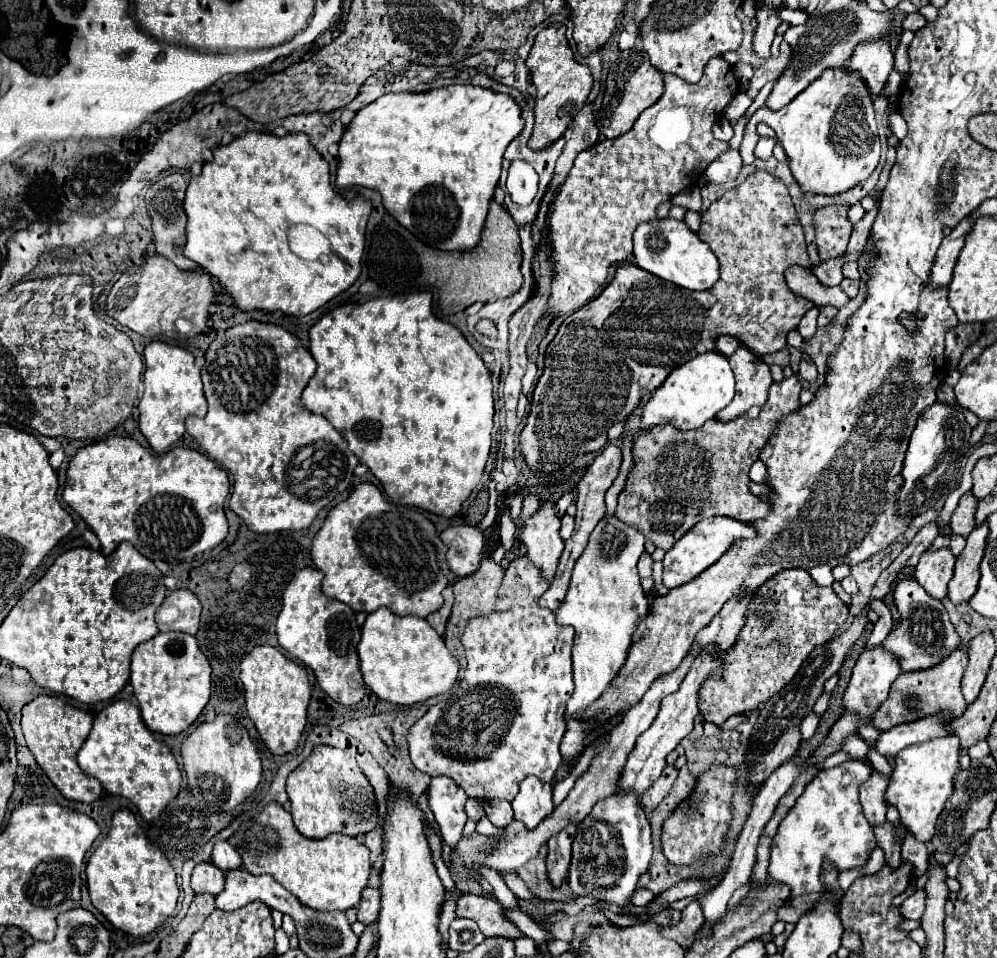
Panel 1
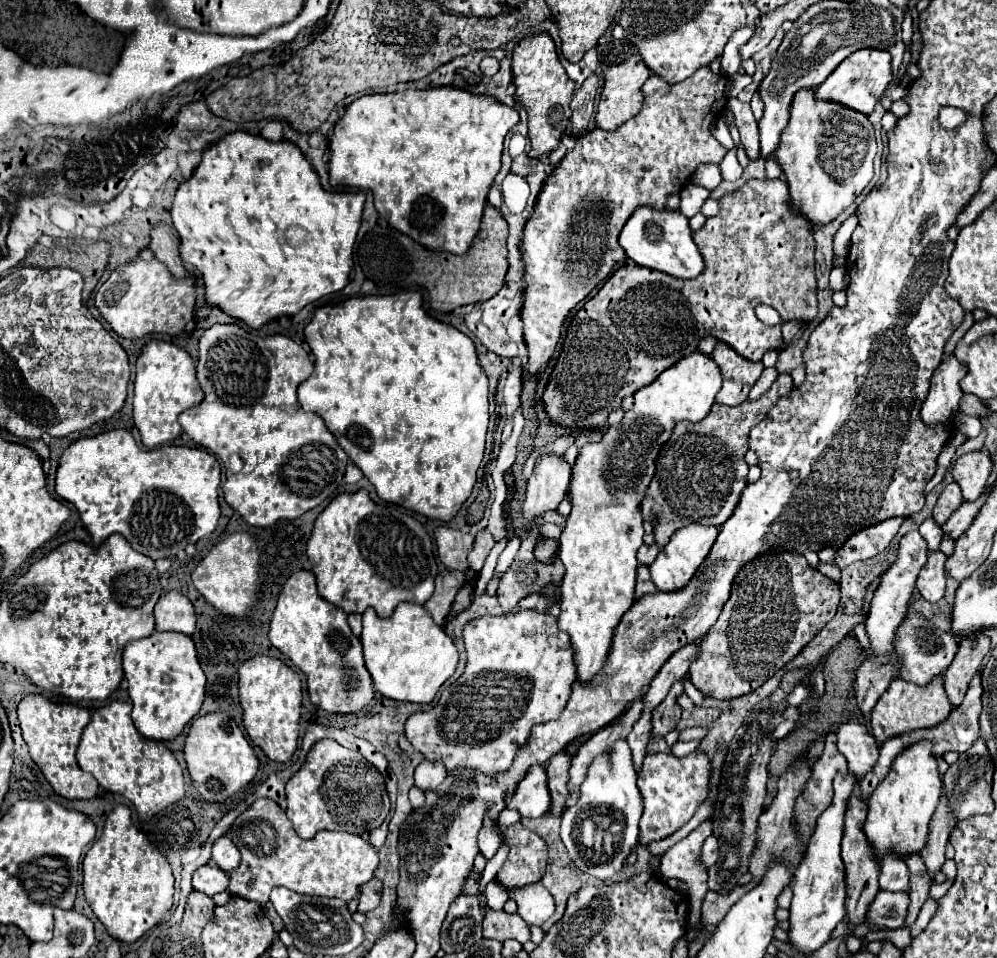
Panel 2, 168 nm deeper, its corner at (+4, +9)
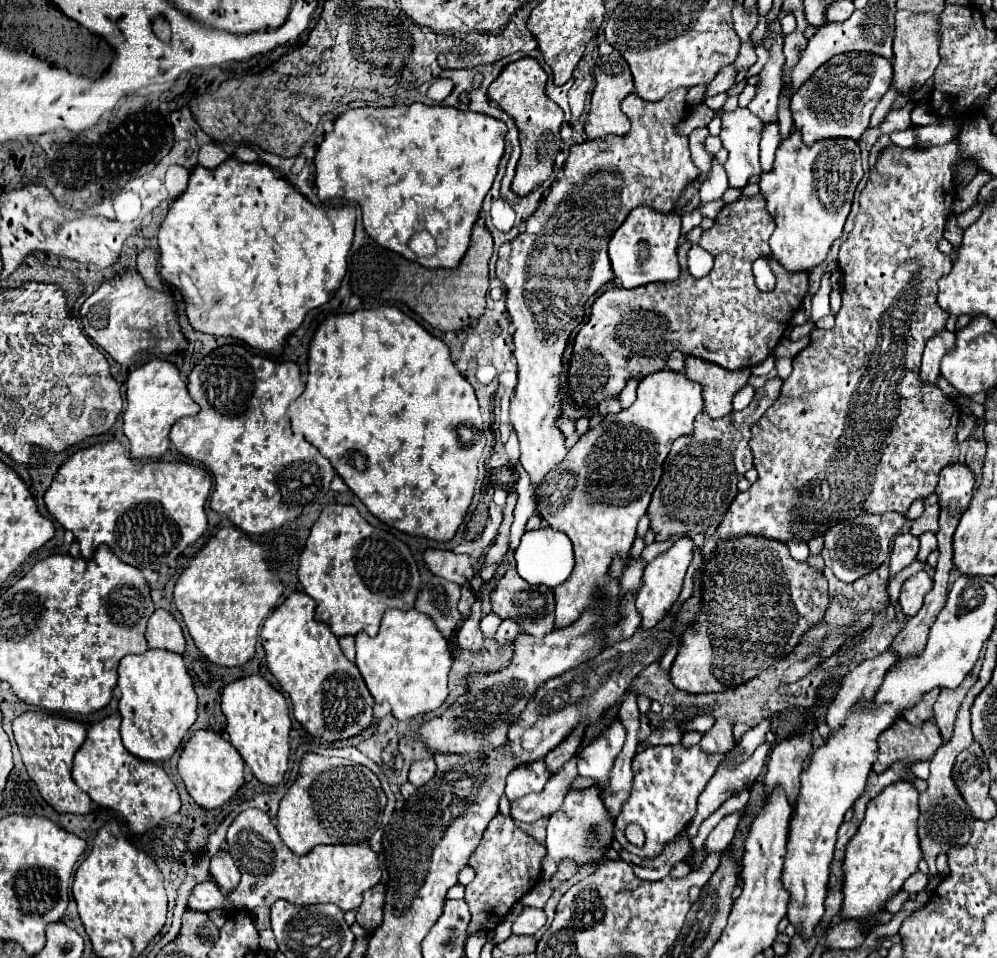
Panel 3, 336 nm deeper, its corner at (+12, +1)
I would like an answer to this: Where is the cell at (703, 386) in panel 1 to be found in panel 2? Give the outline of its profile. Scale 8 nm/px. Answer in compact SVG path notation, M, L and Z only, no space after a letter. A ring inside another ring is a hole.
M693 352L667 368L653 384L635 392L635 404L619 426L609 426L599 444L587 444L581 448L579 458L573 468L573 478L569 494L573 498L573 510L561 534L561 562L565 564L565 576L561 582L561 614L559 628L571 636L577 680L589 682L605 664L613 632L629 606L635 600L635 578L637 578L637 550L643 544L643 518L639 512L639 502L645 496L649 480L655 472L655 458L659 448L667 442L673 426L679 420L699 422L705 418L721 390L723 378L721 368L707 354Z

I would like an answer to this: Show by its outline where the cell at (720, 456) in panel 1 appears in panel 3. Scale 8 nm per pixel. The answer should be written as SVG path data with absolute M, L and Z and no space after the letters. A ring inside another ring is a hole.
M779 376L767 380L765 386L755 392L747 408L731 412L721 420L713 420L709 418L709 414L701 412L695 418L695 432L689 436L681 436L673 442L669 458L663 466L663 478L653 492L653 500L647 510L651 526L657 532L657 540L665 540L675 534L687 534L693 530L717 530L733 498L739 492L737 480L753 468L749 430L777 400L781 384L783 380Z

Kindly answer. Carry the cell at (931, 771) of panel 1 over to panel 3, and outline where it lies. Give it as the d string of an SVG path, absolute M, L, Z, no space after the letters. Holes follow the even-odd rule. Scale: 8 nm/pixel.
M897 780L867 806L865 818L845 850L841 920L857 920L863 930L873 930L879 924L879 914L885 910L885 902L901 890L911 874L917 872L917 862L923 856L917 842L917 798L919 792L909 780Z

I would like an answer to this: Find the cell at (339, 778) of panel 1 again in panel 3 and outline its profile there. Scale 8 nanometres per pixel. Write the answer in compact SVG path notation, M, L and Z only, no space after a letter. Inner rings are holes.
M305 754L299 778L289 788L277 812L277 830L285 846L303 856L319 844L367 844L381 824L387 798L379 778L363 766L343 758Z

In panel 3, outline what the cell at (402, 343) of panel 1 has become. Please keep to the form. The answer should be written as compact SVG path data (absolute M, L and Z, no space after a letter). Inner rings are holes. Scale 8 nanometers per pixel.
M381 306L375 310L357 310L353 314L339 314L329 316L315 332L311 346L309 346L309 374L307 374L307 386L305 392L289 406L289 420L291 430L295 434L303 434L307 442L311 442L337 470L337 474L343 478L343 482L353 490L353 494L367 506L367 510L377 516L381 522L385 522L391 528L397 528L399 532L405 532L409 536L421 536L437 542L449 542L455 534L461 522L467 516L467 510L471 506L473 494L475 494L475 482L479 476L479 458L485 448L485 436L483 436L483 418L479 412L479 404L475 398L473 386L461 376L461 372L455 368L449 356L449 348L435 336L431 336L423 326L419 326L413 318L403 314L395 306Z

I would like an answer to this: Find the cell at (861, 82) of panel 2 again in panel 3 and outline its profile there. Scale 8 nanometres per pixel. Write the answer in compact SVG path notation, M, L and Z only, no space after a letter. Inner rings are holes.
M845 52L833 56L829 62L819 66L815 74L805 80L797 94L791 96L791 114L793 128L801 132L805 146L811 146L819 140L837 140L851 138L859 142L861 134L869 126L869 118L885 96L893 82L891 60L879 54L865 52Z

